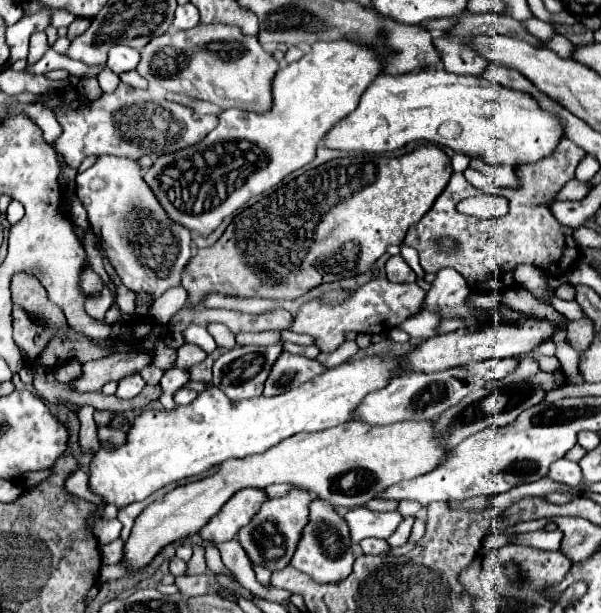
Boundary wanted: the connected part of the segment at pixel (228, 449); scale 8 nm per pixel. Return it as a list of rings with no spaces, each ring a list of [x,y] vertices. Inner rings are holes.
[[[382,353],[350,359],[302,383],[298,389],[290,389],[276,397],[260,395],[244,401],[230,401],[218,387],[212,387],[200,393],[188,407],[176,407],[174,411],[144,411],[130,427],[124,447],[106,451],[108,445],[102,445],[92,457],[90,487],[106,503],[118,507],[144,501],[156,489],[210,471],[226,459],[264,453],[296,433],[322,431],[352,421],[356,407],[368,393],[386,387],[394,377],[402,375],[406,375],[402,369],[402,355]]]

